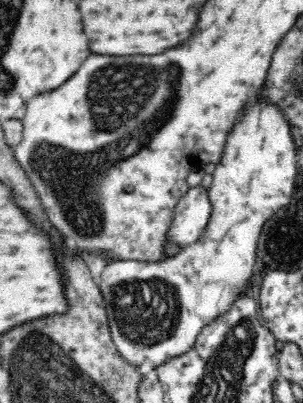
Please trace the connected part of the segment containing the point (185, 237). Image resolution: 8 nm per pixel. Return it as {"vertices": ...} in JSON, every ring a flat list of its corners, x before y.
{"vertices":[[202,185,190,187,178,200,174,216,167,232,167,246,177,244,186,247,193,243,205,231,211,215,208,190]]}

